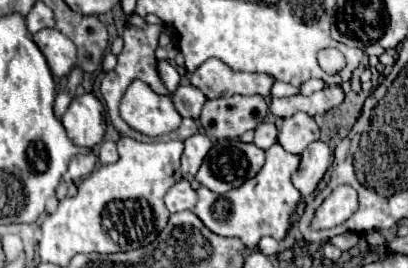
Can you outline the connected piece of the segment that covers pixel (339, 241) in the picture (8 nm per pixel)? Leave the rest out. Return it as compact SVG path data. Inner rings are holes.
M342 233L342 235L332 237L330 243L332 243L334 247L342 249L342 251L348 251L348 249L352 249L352 247L358 243L358 239L360 239L360 237L358 237L356 233Z

